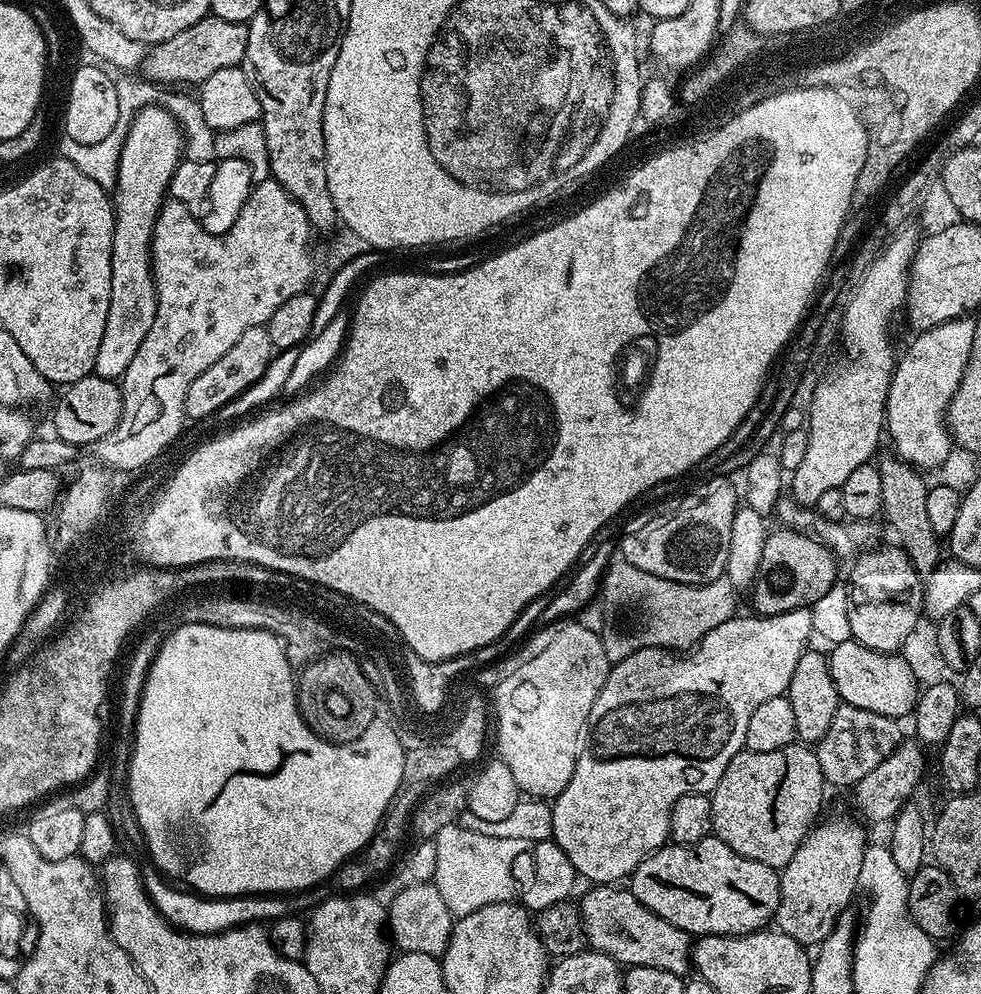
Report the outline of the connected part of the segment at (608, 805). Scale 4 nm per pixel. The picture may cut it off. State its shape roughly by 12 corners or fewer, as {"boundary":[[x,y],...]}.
{"boundary":[[811,611],[733,614],[609,667],[551,801],[577,877],[627,881],[787,693]]}

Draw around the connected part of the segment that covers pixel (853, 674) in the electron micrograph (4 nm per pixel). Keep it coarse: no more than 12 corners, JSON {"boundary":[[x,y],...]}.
{"boundary":[[831,645],[843,703],[899,721],[918,683],[902,655]]}

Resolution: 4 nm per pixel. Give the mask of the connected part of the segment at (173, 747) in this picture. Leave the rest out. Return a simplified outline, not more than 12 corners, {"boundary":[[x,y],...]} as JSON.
{"boundary":[[174,627],[128,794],[165,876],[315,889],[397,799],[257,628]]}

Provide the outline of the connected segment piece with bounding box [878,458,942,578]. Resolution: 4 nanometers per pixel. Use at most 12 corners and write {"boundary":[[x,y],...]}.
{"boundary":[[899,458],[879,461],[882,516],[914,570],[942,559],[930,530],[930,484]]}

